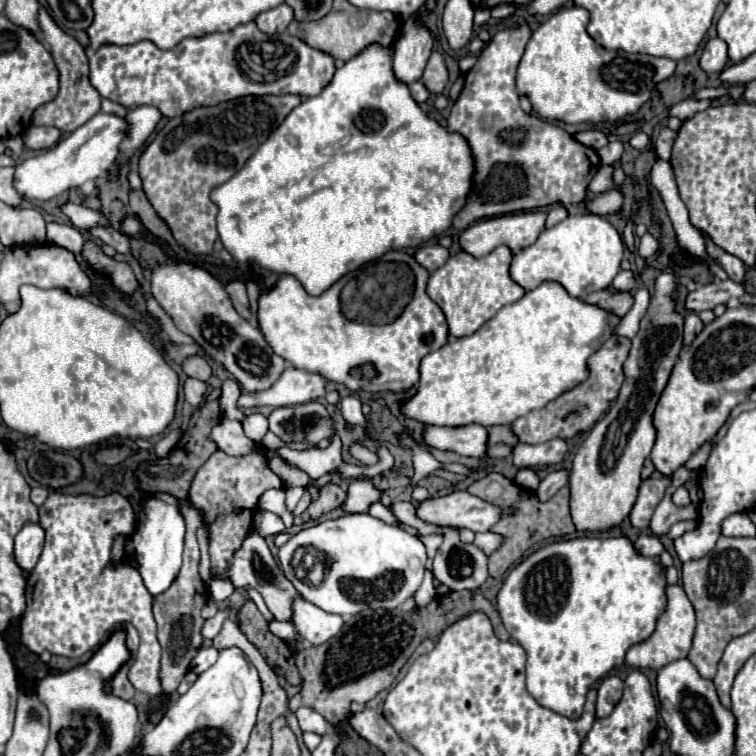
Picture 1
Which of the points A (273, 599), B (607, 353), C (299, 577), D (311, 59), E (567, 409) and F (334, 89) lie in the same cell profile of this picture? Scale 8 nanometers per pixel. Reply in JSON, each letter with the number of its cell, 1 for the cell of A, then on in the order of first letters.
{"A":1,"B":2,"C":3,"D":4,"E":2,"F":5}

